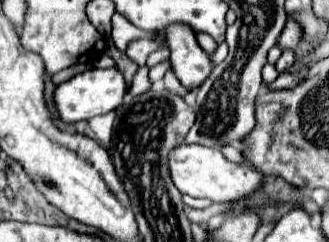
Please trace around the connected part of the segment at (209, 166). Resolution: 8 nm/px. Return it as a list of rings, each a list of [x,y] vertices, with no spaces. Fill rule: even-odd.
[[[179,145],[175,147],[175,153],[171,153],[169,161],[171,177],[175,187],[191,197],[207,197],[213,203],[235,203],[245,197],[251,197],[263,187],[263,173],[249,169],[245,165],[227,161],[219,149],[215,147],[203,147],[203,145]]]

